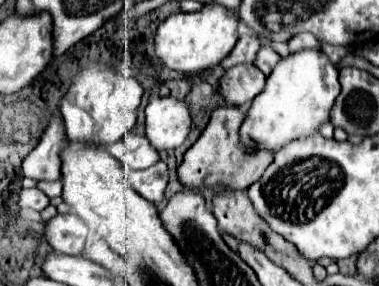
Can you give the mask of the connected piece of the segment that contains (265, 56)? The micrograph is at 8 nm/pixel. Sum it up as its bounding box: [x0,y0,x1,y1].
[256,46,280,76]

